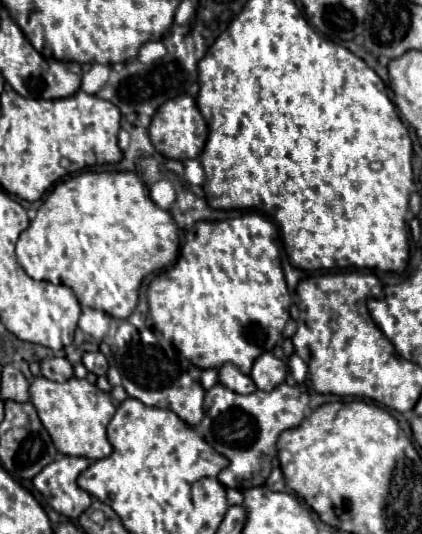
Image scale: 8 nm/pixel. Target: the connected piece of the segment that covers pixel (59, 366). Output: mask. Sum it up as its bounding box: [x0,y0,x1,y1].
[40,357,72,381]

